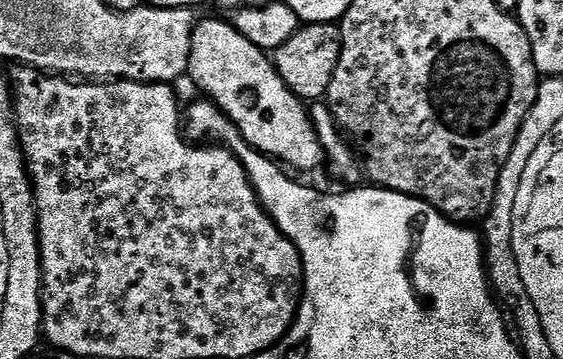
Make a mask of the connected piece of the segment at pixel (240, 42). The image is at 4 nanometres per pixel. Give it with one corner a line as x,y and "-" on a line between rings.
205,18
201,23
198,21
194,25
193,39
189,45
187,74
193,77
194,84
202,90
201,94
238,126
243,140
250,148
269,155
286,167
294,166
297,170
313,170
323,162
321,142
317,138
306,103
296,98
287,88
287,84
283,84
272,57
255,44
251,44
251,40
240,34
232,21
220,22
217,18

